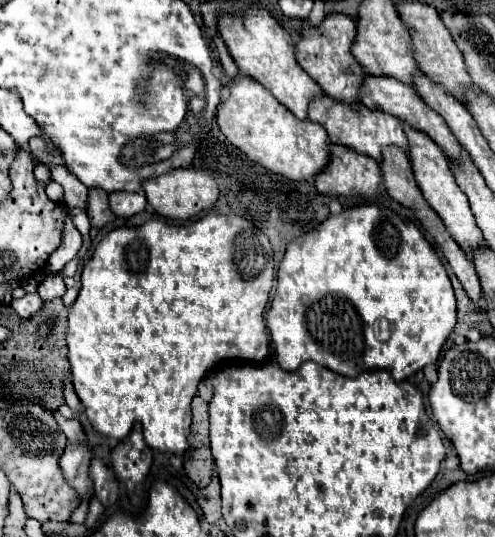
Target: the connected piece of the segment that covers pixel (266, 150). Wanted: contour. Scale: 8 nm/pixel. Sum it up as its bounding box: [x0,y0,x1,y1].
[218,75,330,181]

